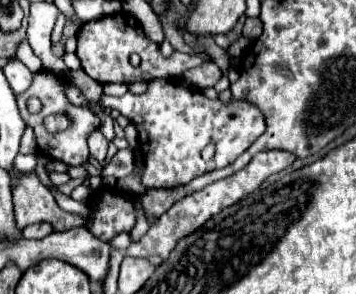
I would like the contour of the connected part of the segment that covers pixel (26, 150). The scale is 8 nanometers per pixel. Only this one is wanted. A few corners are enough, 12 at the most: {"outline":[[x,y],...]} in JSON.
{"outline":[[26,128],[20,154],[36,152],[34,132]]}

